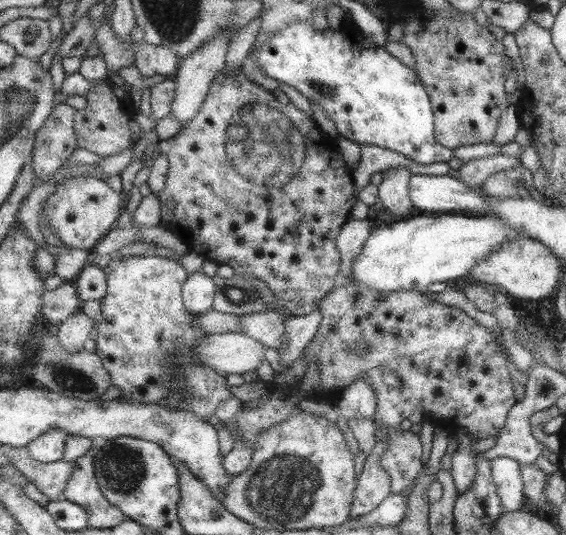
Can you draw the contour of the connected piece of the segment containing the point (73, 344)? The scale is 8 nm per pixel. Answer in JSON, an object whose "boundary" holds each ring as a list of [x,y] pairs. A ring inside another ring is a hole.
{"boundary":[[[80,311],[63,321],[57,333],[58,339],[68,353],[78,353],[78,351],[84,350],[84,343],[88,341],[88,337],[96,325],[97,323],[92,317],[88,317]]]}

